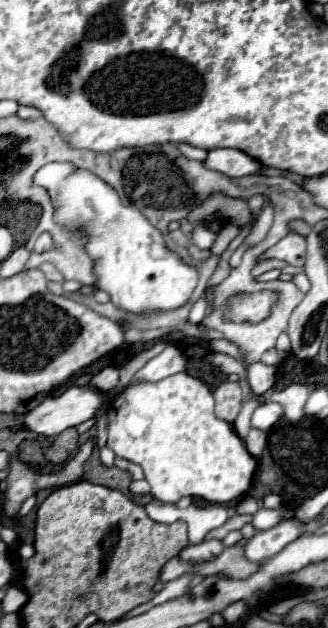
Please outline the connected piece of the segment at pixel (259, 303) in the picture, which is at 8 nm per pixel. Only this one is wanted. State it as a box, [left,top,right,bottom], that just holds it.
[229,292,277,322]

